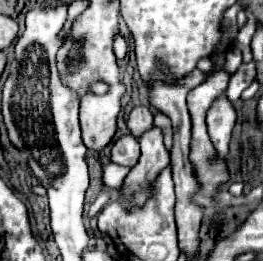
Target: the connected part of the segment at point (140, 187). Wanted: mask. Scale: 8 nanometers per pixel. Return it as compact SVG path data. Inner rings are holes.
M152 128L140 140L140 160L130 170L122 186L118 188L118 202L128 212L132 208L142 208L154 196L154 180L168 166L168 150L162 142L160 128Z

